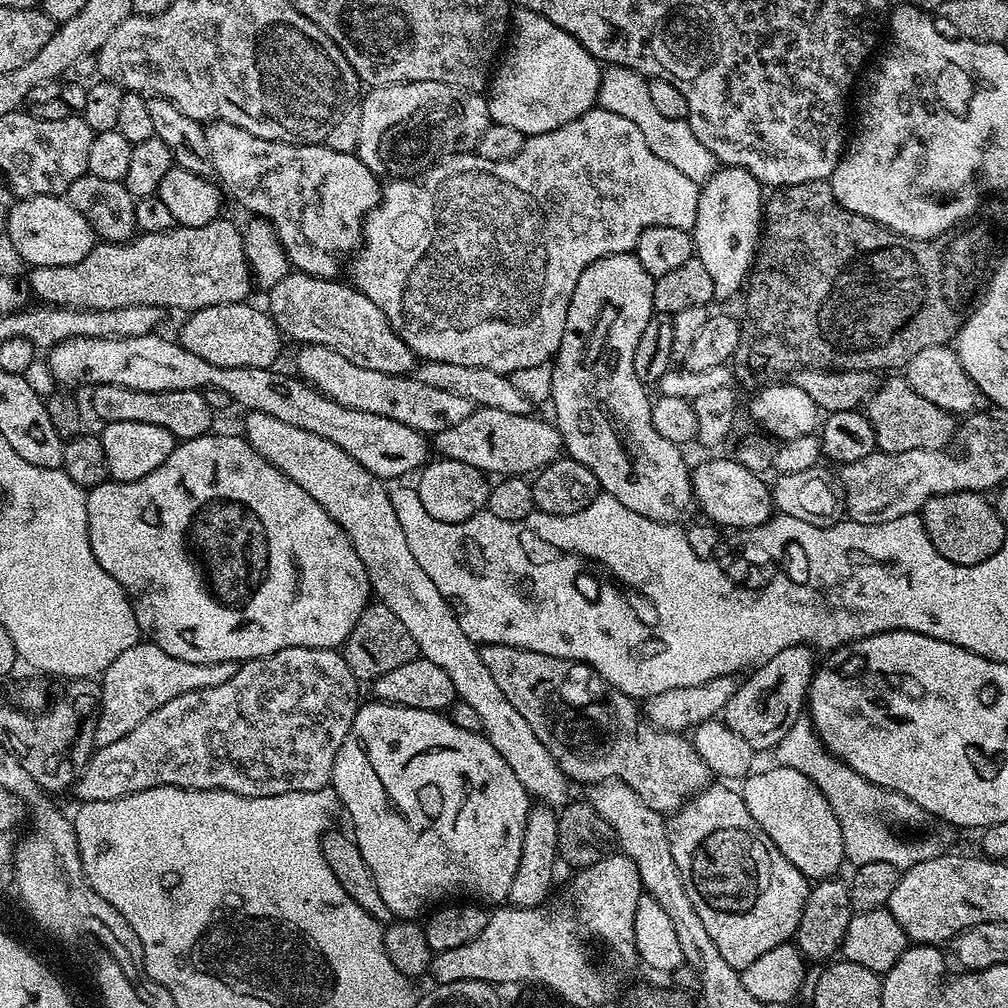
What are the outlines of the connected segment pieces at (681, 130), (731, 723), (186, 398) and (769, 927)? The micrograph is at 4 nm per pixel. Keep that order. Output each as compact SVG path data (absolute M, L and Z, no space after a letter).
M605 67L600 74L600 89L596 98L599 107L614 114L622 114L622 118L630 118L630 122L634 122L634 126L642 130L642 138L646 138L646 146L650 146L650 150L654 150L658 158L670 162L670 166L676 167L677 170L682 170L686 178L703 182L717 167L716 157L710 154L710 150L706 150L706 146L698 142L698 138L694 138L694 130L690 130L687 120L671 120L658 114L657 108L650 102L648 80L640 73L629 68Z
M805 644L790 646L774 654L774 658L755 665L740 680L734 696L726 702L722 711L722 723L738 738L742 738L742 742L746 742L753 753L760 754L767 748L768 751L775 749L782 737L801 719L814 671L812 652L813 649Z
M97 384L91 389L91 392L92 412L104 424L150 422L150 426L162 426L162 430L170 430L170 434L176 437L177 441L193 440L199 436L207 436L213 431L214 411L206 404L203 391L147 392L146 390L130 390L126 386Z
M716 782L685 800L671 813L668 841L670 854L674 854L674 866L678 866L678 874L686 890L686 898L690 898L690 906L694 906L694 914L698 914L698 919L702 921L710 942L714 942L718 954L730 962L732 968L743 970L754 962L754 958L766 954L766 950L787 944L795 937L810 881L756 827L751 816L744 811L744 799L739 791L731 792L728 788L731 787Z

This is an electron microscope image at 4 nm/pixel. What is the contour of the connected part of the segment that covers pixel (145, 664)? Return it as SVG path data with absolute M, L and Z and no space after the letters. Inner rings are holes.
M141 642L130 646L123 654L118 654L114 662L103 672L98 684L98 715L96 717L96 748L110 746L110 742L118 742L118 738L126 738L142 718L154 714L160 706L166 706L170 698L178 698L182 694L190 694L194 690L206 690L210 686L222 686L226 678L236 673L237 665L233 662L182 662L182 658L174 658L174 654L166 654L158 645Z

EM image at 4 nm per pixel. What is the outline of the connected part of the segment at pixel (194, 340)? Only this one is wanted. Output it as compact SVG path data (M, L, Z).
M252 302L238 304L223 304L200 308L187 317L188 320L180 328L178 343L190 354L198 354L214 366L258 366L259 368L272 368L275 360L280 356L280 340L282 333L263 307L255 308Z

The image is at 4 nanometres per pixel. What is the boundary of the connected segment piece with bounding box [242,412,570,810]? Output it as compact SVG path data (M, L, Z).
M250 412L243 418L242 434L248 444L306 490L342 526L366 567L373 597L397 615L402 626L409 631L410 638L414 638L417 653L423 659L434 662L434 666L439 666L450 678L458 699L474 710L480 732L488 737L494 750L502 754L506 766L514 770L514 778L522 782L529 797L553 810L569 803L568 777L546 746L538 742L534 730L530 730L530 722L526 722L526 718L522 718L522 714L506 702L506 694L498 690L494 678L490 678L490 670L482 666L477 645L464 633L444 595L415 561L385 483L328 439L261 412Z

